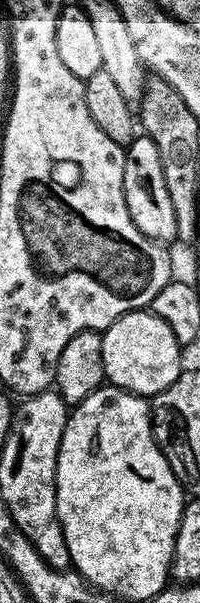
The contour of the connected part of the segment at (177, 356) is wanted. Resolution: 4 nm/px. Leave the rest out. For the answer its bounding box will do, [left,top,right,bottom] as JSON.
[101,309,183,396]

